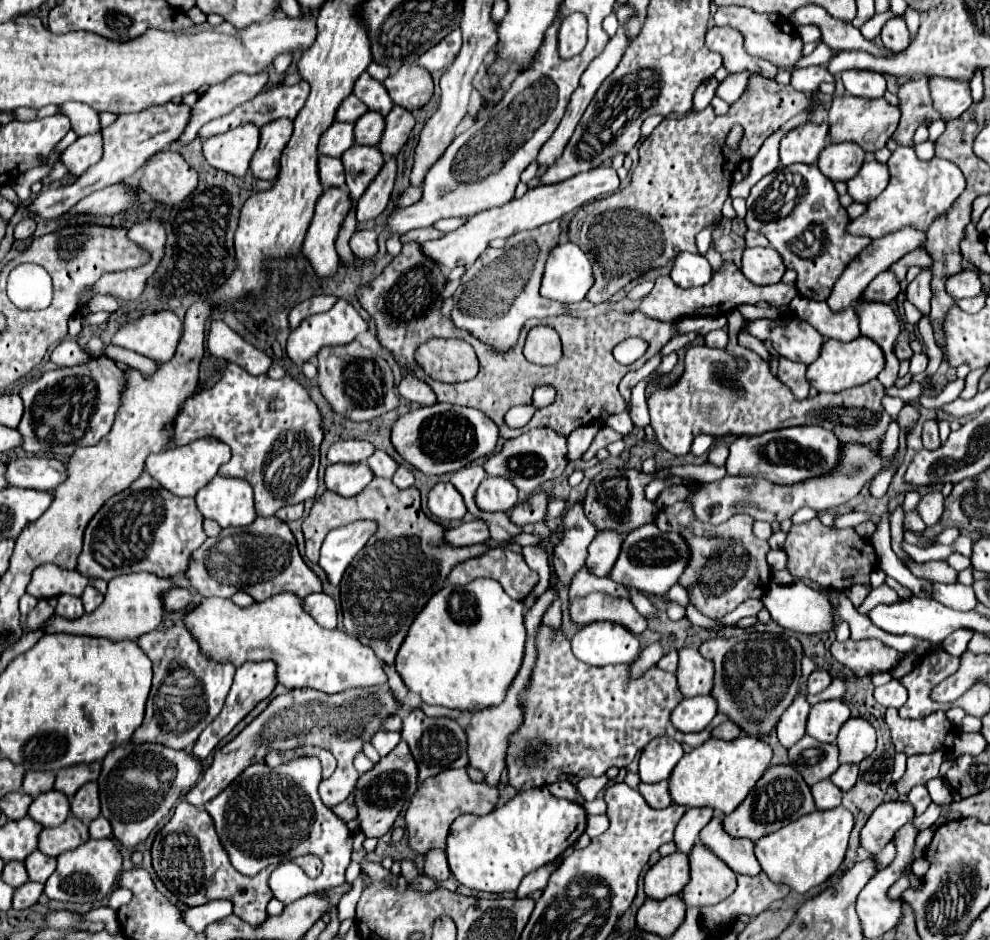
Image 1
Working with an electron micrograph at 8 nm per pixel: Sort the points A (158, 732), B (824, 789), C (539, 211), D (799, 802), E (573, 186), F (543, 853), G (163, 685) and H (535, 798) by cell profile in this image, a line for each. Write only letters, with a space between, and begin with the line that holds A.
A G
B
C E
D
F H

